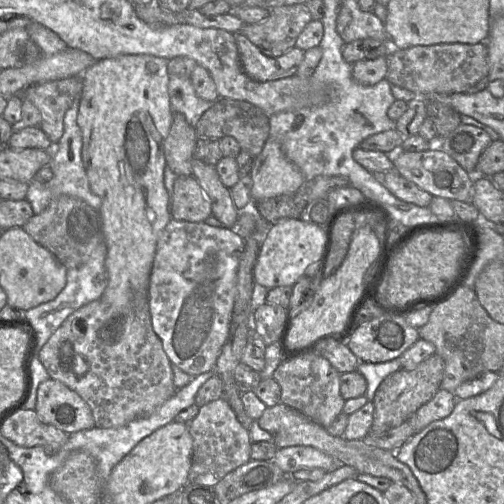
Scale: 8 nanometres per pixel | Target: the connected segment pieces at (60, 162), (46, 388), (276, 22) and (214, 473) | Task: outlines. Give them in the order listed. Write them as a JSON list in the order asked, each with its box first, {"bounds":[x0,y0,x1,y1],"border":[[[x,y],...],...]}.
[{"bounds":[26,97,101,214],"border":[[[76,97],[64,117],[64,132],[56,145],[53,146],[50,168],[53,172],[52,178],[45,182],[32,180],[29,183],[26,200],[30,203],[33,213],[40,214],[51,201],[60,196],[71,196],[79,198],[99,212],[101,199],[92,192],[86,170],[82,161],[82,133],[77,123],[80,97]]]},{"bounds":[35,378,95,434],"border":[[[52,378],[39,385],[35,411],[43,423],[67,434],[95,427],[89,405],[78,393]]]},{"bounds":[240,4,311,57],"border":[[[303,4],[278,6],[271,8],[261,22],[244,25],[240,33],[263,54],[278,57],[295,47],[298,36],[311,20]]]},{"bounds":[188,397,251,487],"border":[[[224,397],[201,406],[188,426],[193,438],[189,483],[214,487],[229,472],[251,460],[250,431],[242,426]]]}]

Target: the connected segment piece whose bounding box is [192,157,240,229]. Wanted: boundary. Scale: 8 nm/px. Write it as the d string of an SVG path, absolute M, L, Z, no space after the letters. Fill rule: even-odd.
M193 158L192 176L198 181L202 191L211 204L212 215L223 227L234 228L240 216L231 198L231 191L223 185L215 166Z

